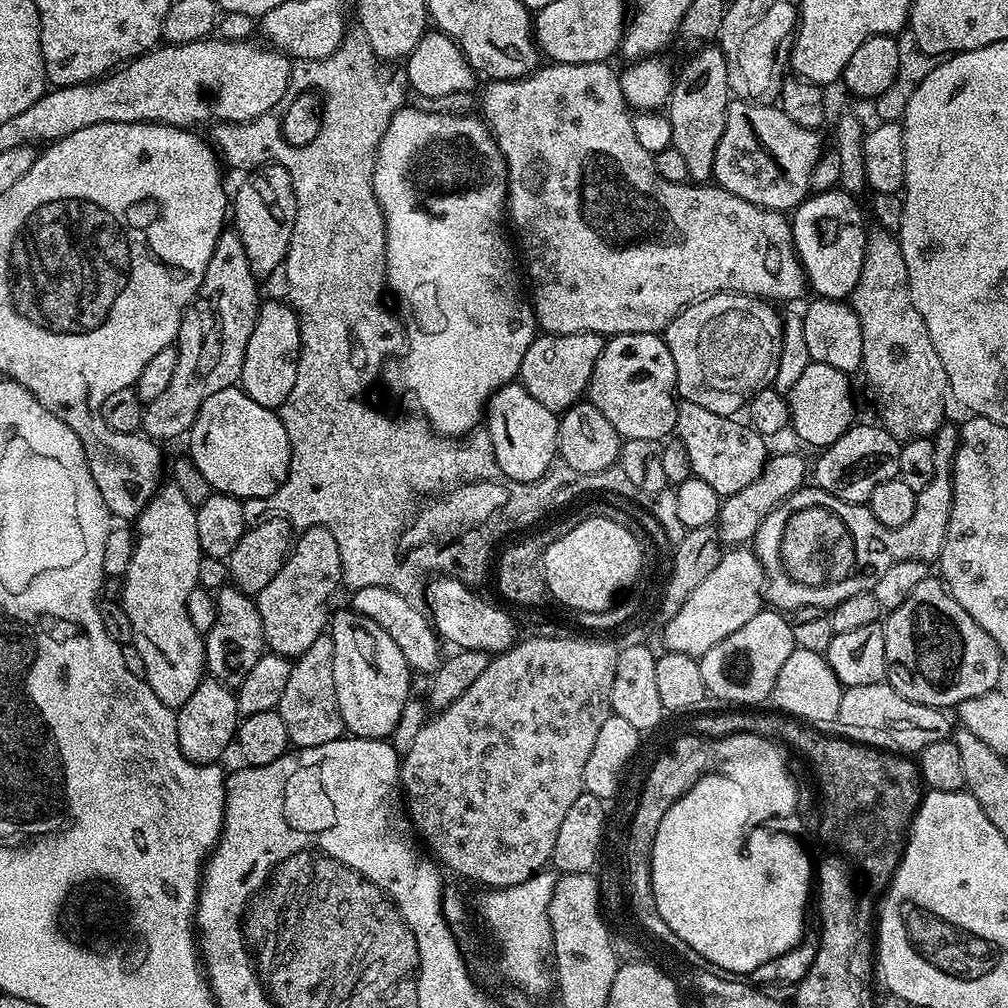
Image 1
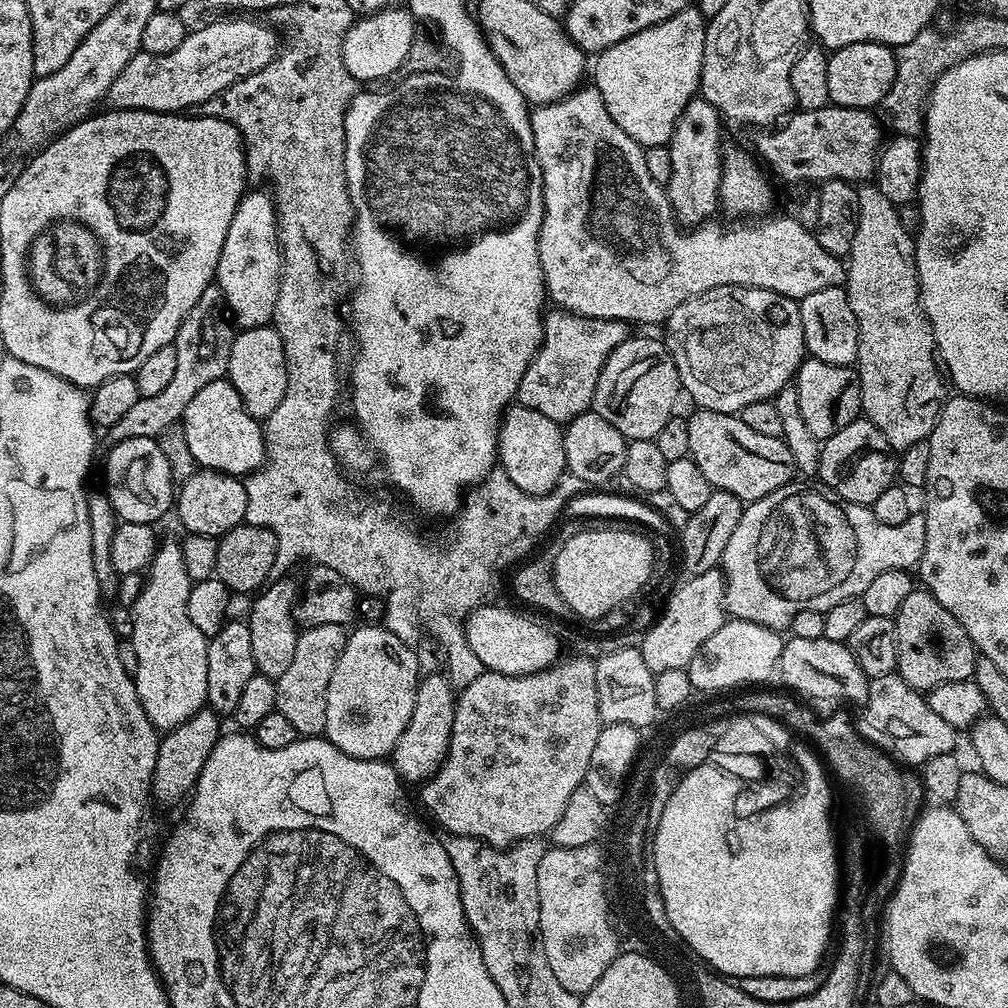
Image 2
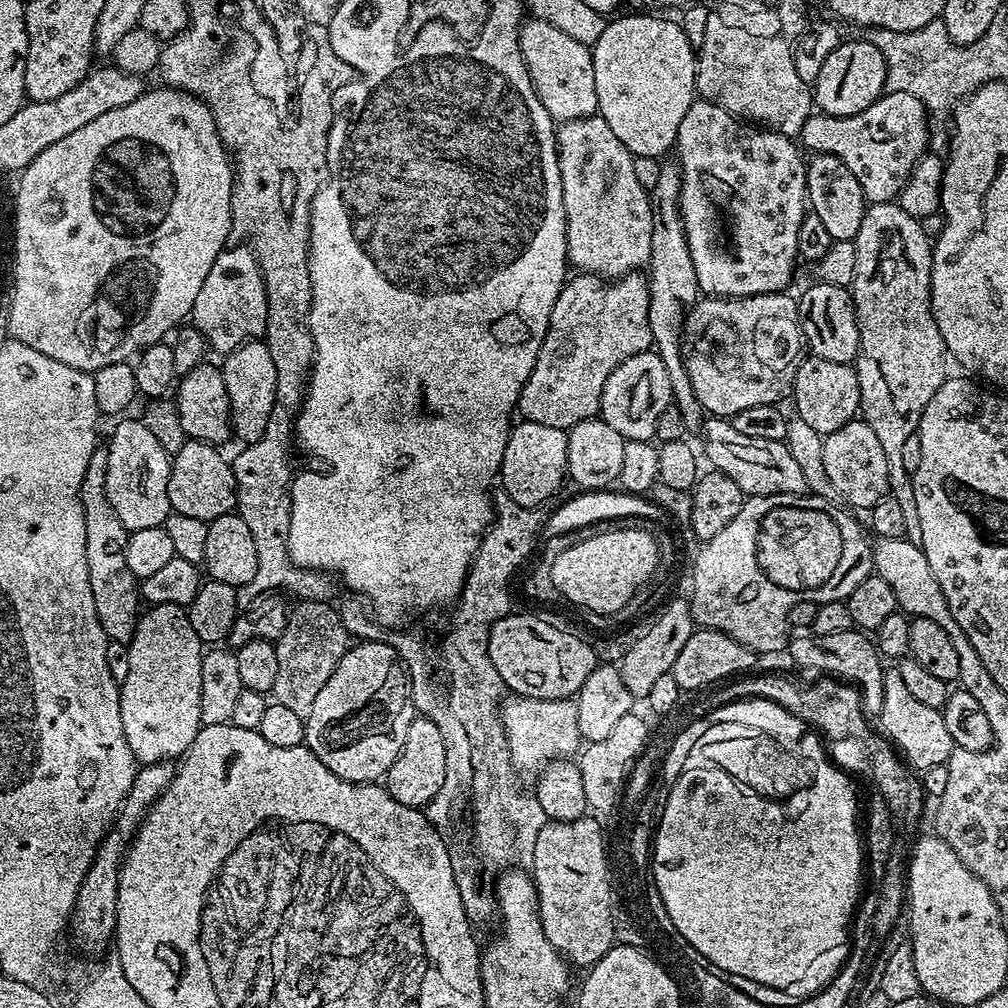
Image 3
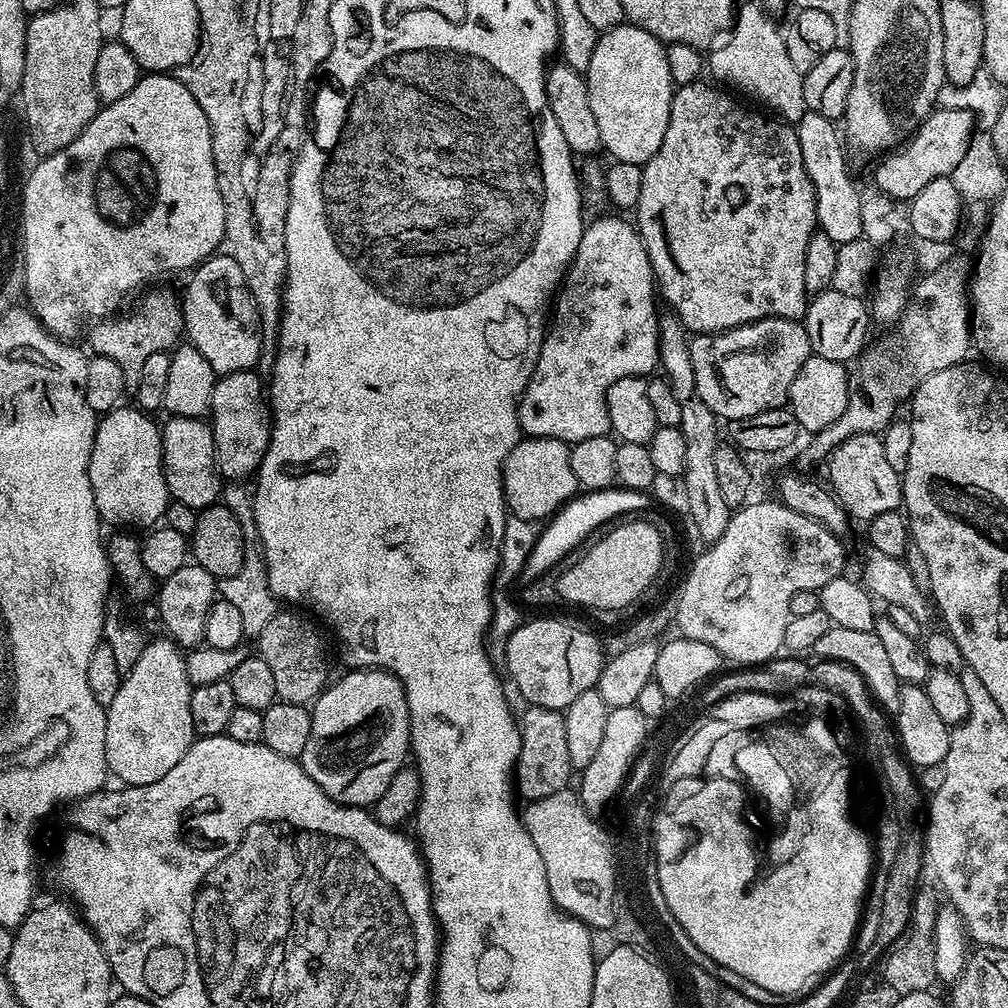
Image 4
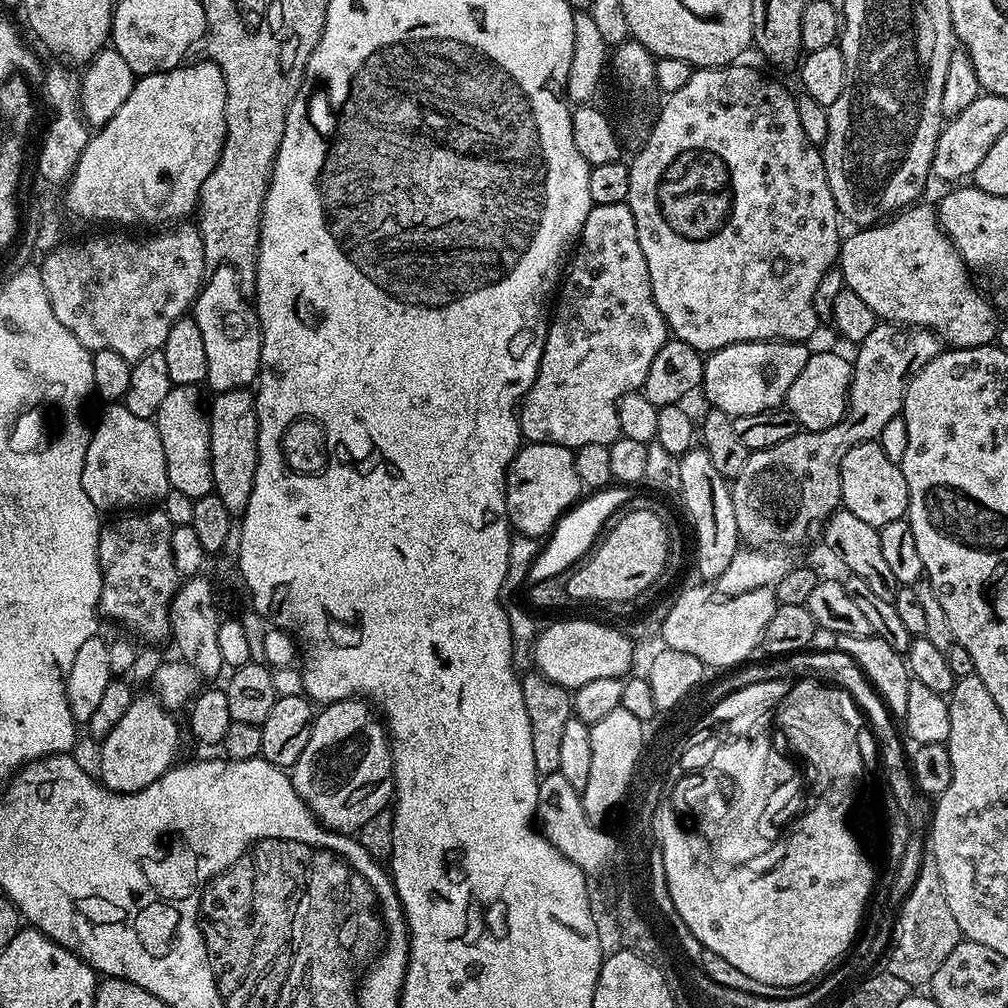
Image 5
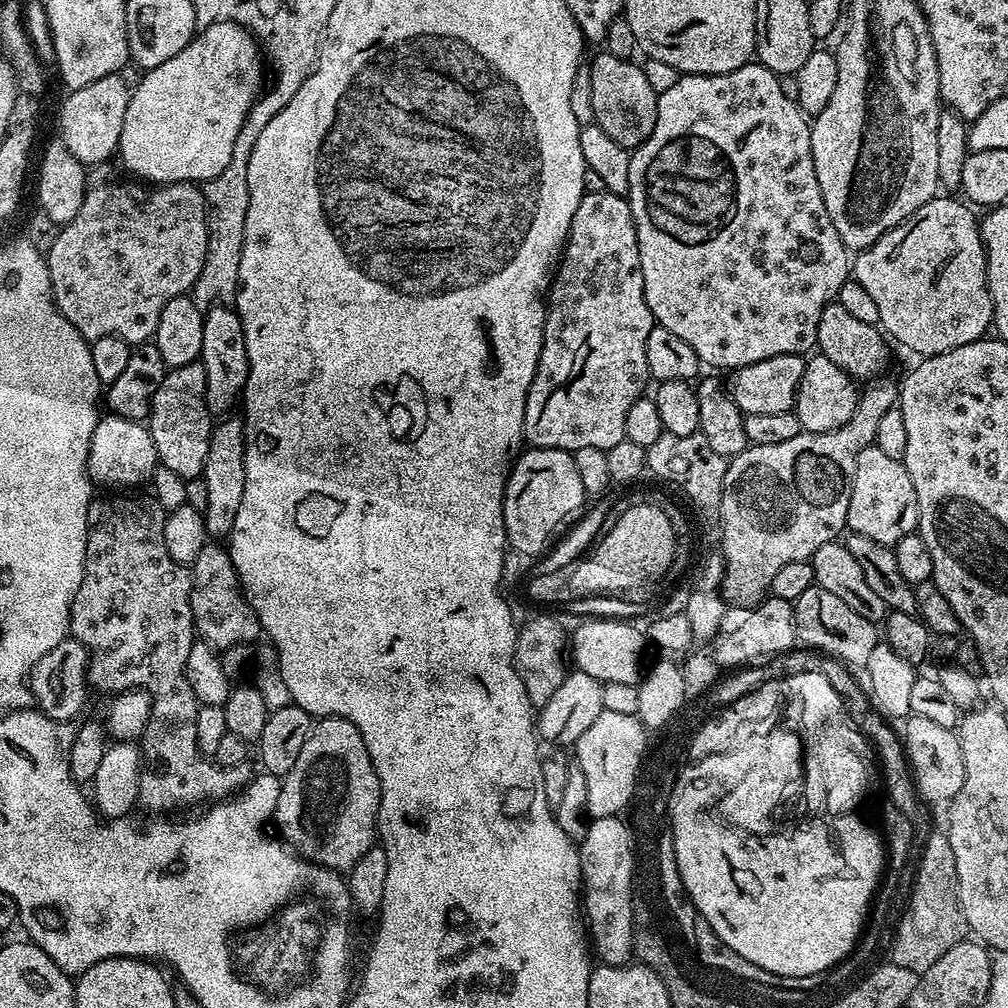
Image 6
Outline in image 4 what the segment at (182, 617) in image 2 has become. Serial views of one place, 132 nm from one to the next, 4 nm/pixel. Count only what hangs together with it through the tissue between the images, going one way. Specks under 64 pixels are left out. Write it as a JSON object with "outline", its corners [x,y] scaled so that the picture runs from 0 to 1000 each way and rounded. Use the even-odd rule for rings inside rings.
{"outline":[[[162,633],[163,635],[148,634],[144,638],[141,645],[141,653],[137,653],[137,657],[133,657],[133,661],[128,667],[122,668],[119,680],[117,681],[117,688],[113,688],[113,696],[109,696],[105,700],[105,756],[107,757],[108,767],[112,771],[115,770],[120,779],[136,782],[137,780],[145,780],[149,776],[157,776],[157,772],[165,772],[165,768],[169,764],[173,764],[173,760],[177,760],[177,756],[181,756],[181,748],[185,748],[185,744],[188,744],[190,735],[195,733],[192,724],[192,712],[188,712],[188,692],[192,680],[187,676],[187,656],[184,648],[178,639],[170,633]]]}

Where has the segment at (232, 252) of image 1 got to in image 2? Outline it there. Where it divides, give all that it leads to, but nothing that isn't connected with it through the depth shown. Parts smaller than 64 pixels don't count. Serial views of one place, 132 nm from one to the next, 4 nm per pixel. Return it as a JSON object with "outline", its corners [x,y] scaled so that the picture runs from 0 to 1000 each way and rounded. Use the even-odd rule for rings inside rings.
{"outline":[[[208,284],[200,292],[200,296],[196,296],[194,303],[187,309],[187,314],[175,328],[173,340],[177,351],[177,364],[172,377],[159,390],[140,393],[137,399],[133,399],[133,404],[119,418],[113,419],[113,423],[105,426],[108,438],[128,437],[134,433],[159,434],[165,426],[182,418],[185,403],[188,403],[192,391],[196,391],[200,383],[208,383],[208,379],[225,374],[232,325],[227,314],[220,309],[221,306],[221,292],[217,286]]]}

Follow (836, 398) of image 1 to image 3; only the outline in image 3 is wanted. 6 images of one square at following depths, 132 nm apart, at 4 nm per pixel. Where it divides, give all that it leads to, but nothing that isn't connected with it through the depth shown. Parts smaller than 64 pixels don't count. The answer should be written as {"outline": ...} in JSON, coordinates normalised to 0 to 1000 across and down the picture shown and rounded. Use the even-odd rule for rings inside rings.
{"outline":[[[802,351],[795,356],[784,393],[790,396],[789,412],[800,419],[800,423],[812,427],[816,434],[839,423],[839,419],[850,416],[853,407],[853,384],[848,364],[845,361],[823,359],[814,353]]]}

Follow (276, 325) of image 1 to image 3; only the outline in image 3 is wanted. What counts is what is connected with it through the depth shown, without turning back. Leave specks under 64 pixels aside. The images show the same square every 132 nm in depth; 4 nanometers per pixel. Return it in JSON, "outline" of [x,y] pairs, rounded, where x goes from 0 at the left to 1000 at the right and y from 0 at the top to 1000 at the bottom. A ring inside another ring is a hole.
{"outline":[[[261,336],[249,337],[221,354],[222,361],[218,365],[220,375],[224,379],[224,391],[226,392],[227,409],[230,412],[230,427],[233,436],[238,436],[239,441],[251,440],[260,435],[264,423],[268,419],[268,407],[274,399],[274,380],[276,379],[276,367],[272,367],[272,355],[268,355],[268,347]]]}

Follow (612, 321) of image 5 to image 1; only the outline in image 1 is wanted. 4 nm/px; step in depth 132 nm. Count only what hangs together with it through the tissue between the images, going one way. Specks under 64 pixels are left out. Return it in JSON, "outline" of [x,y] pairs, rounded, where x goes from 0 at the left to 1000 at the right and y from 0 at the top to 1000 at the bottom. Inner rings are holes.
{"outline":[[[591,329],[577,331],[533,332],[518,355],[514,374],[526,395],[534,395],[542,407],[559,411],[582,390],[587,368],[597,351],[601,337]]]}

